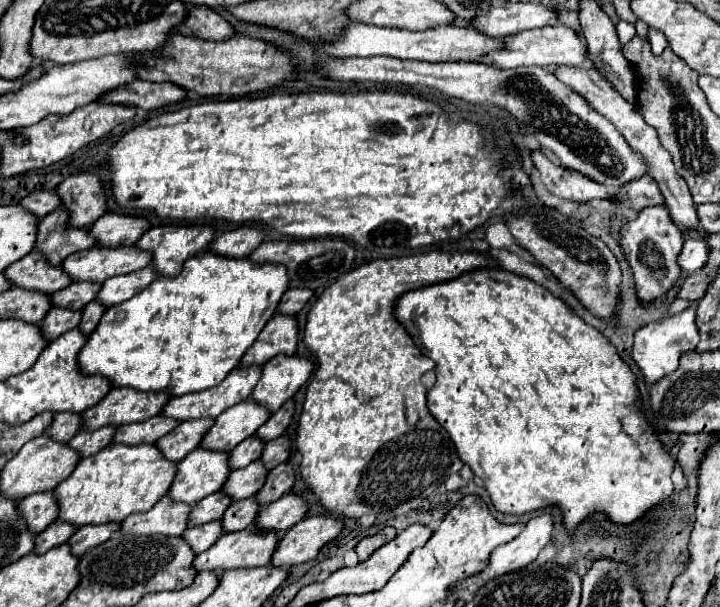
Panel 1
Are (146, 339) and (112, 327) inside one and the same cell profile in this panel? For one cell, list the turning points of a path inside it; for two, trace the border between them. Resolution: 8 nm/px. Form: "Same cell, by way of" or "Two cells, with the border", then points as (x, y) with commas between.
Same cell, by way of (129, 333)

